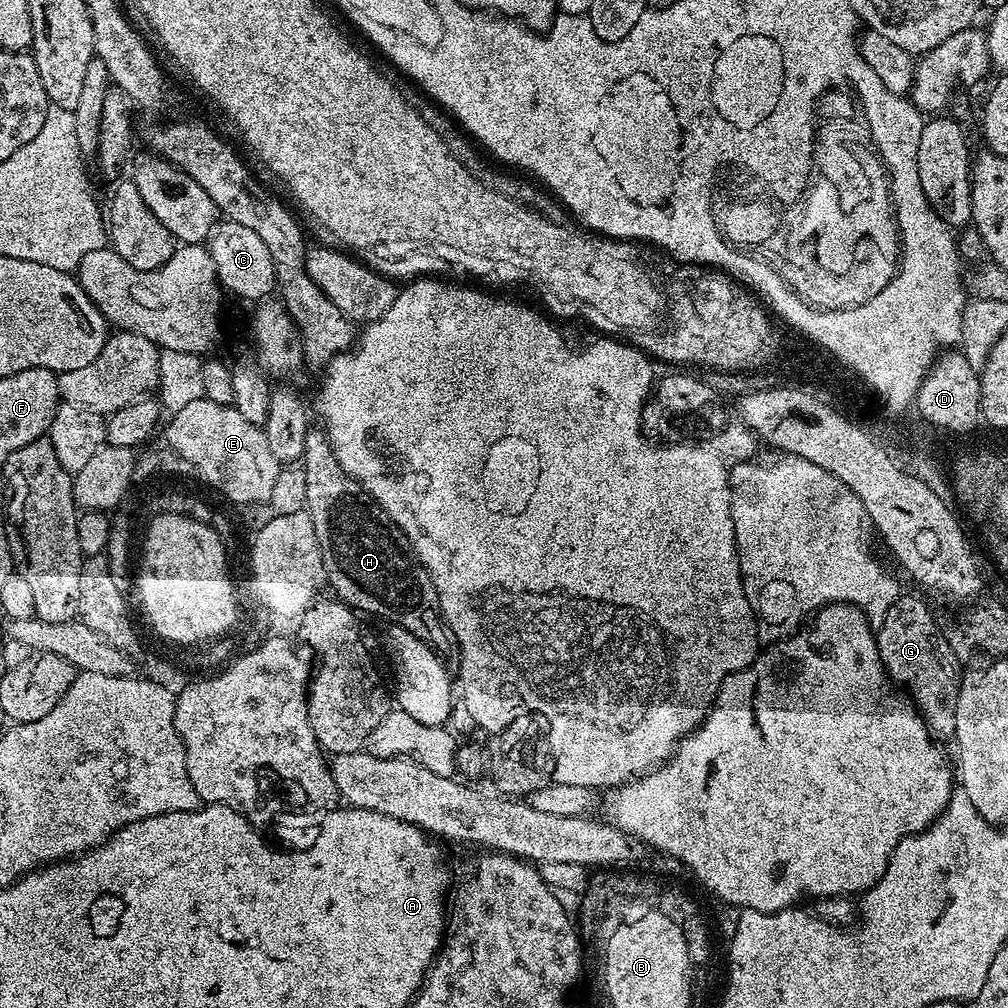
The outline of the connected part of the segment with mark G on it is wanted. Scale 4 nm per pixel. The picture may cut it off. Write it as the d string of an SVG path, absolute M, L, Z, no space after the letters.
M901 594L878 622L875 634L880 661L889 681L907 693L928 723L933 737L951 737L956 730L955 707L958 704L962 664L942 628L940 632L931 610L918 597Z

